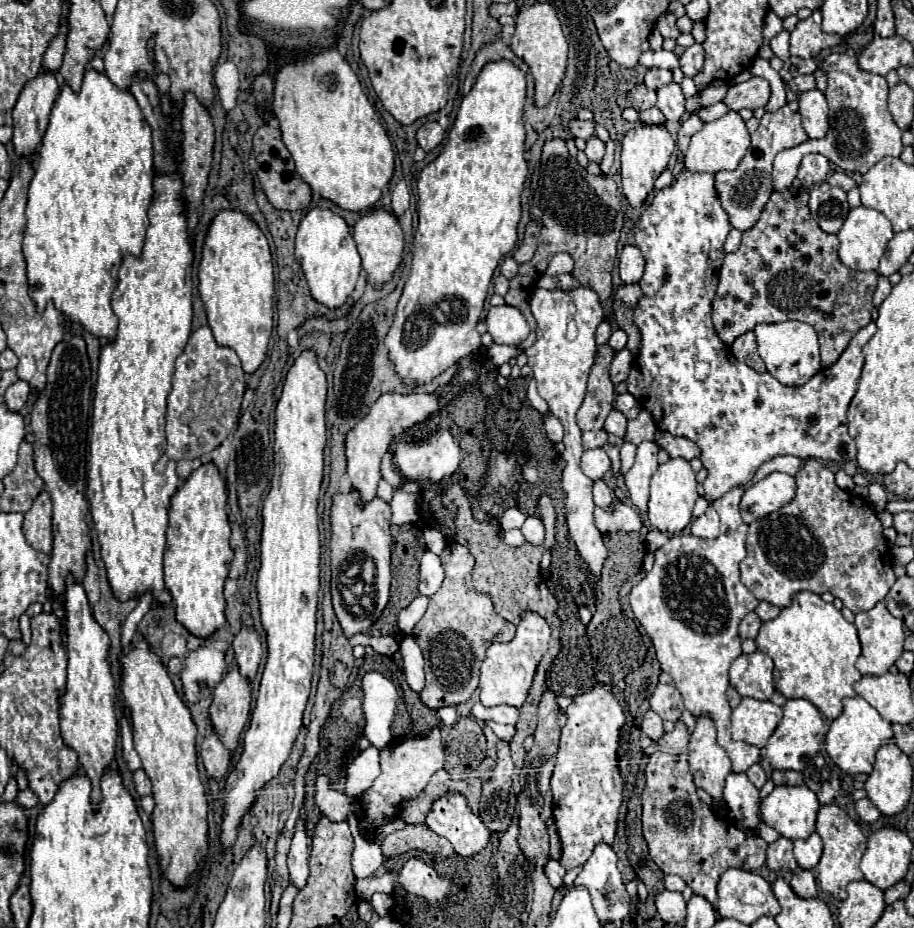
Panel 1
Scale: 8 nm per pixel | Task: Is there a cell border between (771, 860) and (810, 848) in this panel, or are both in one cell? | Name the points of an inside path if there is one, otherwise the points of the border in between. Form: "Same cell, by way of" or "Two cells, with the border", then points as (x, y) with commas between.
Two cells, with the border (793, 841), (793, 853), (799, 867)

